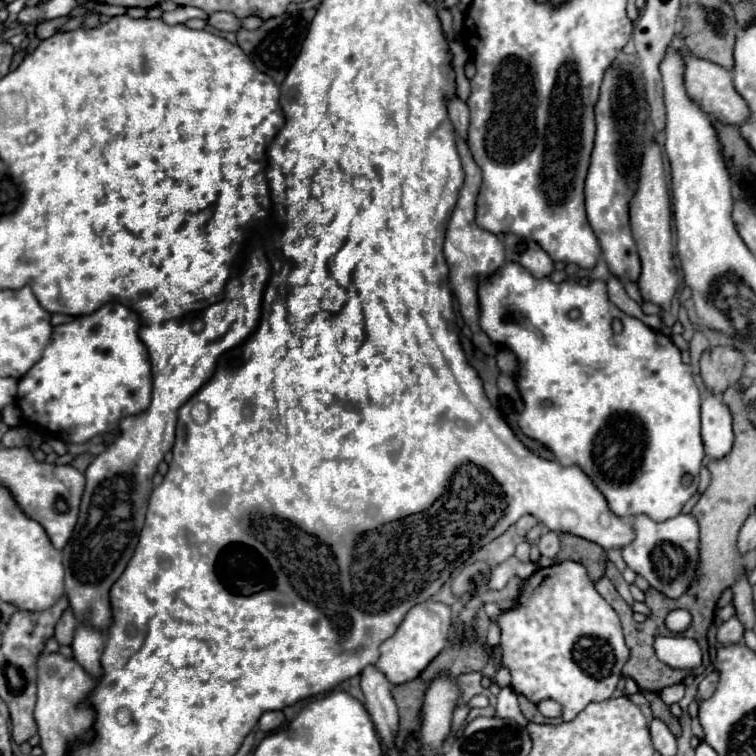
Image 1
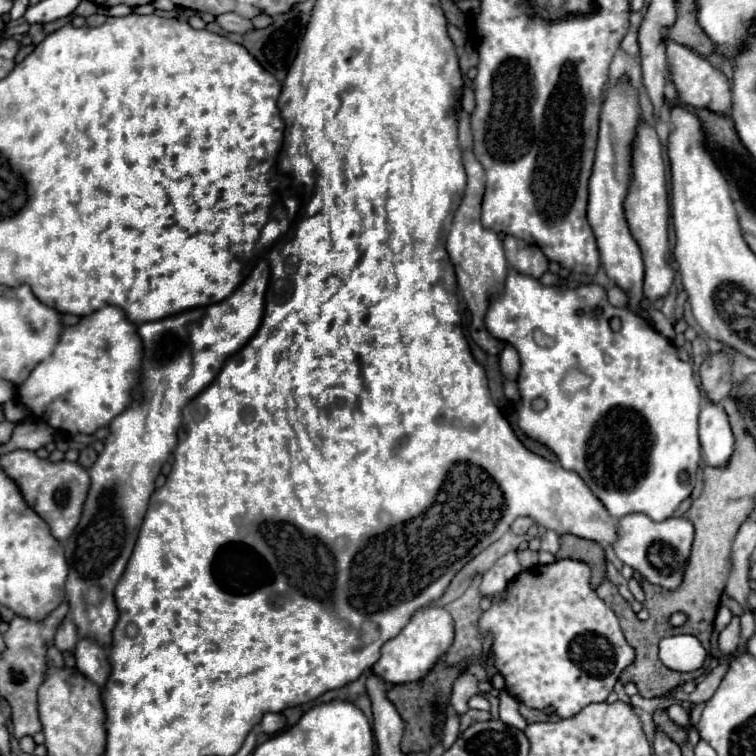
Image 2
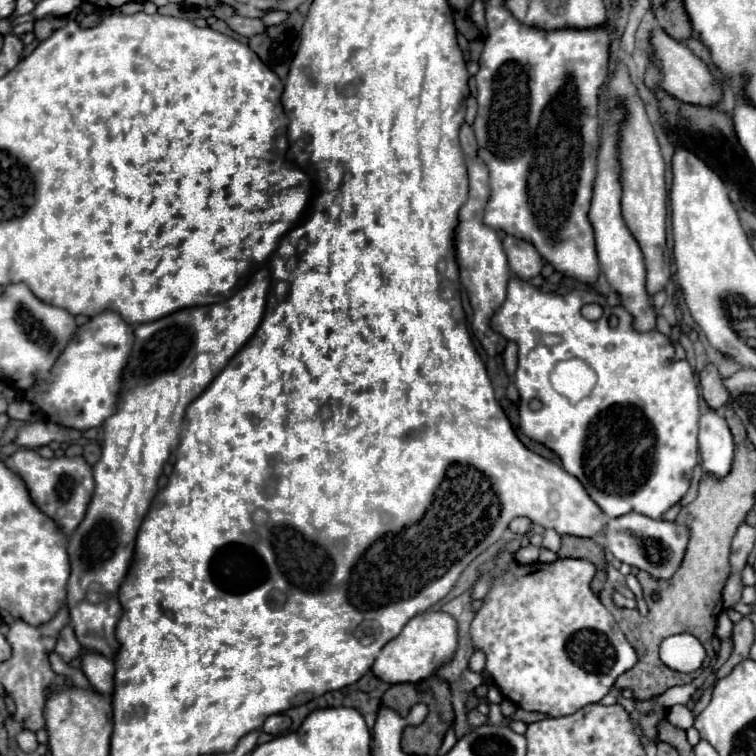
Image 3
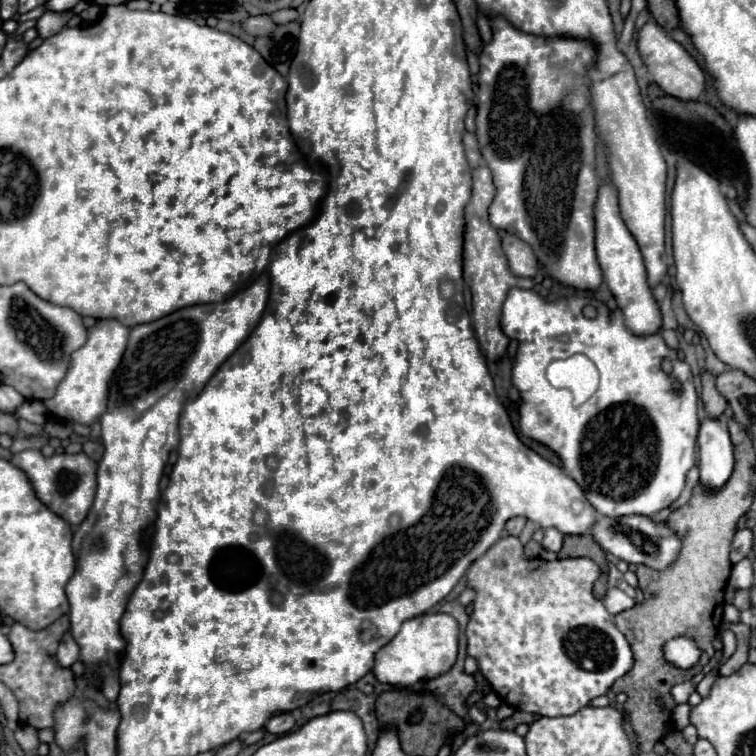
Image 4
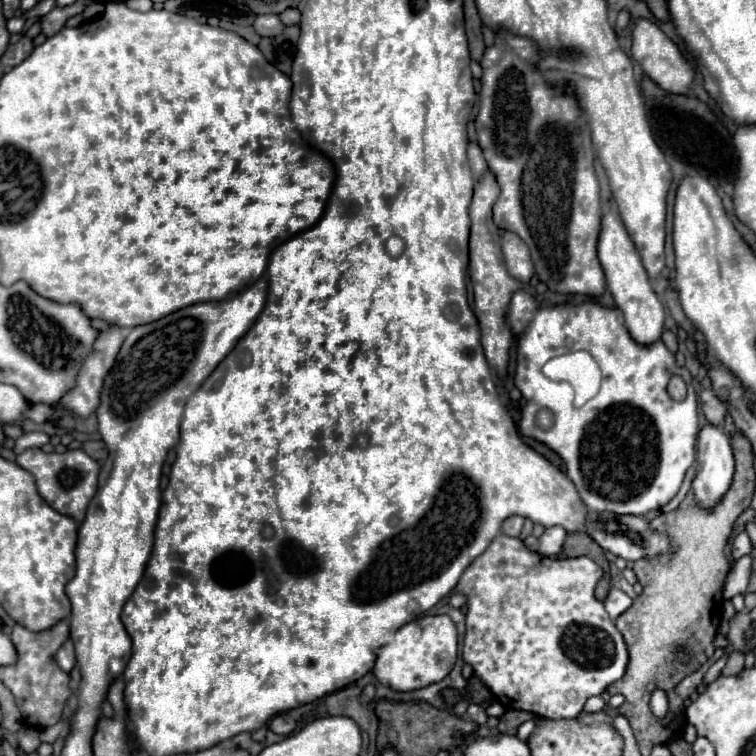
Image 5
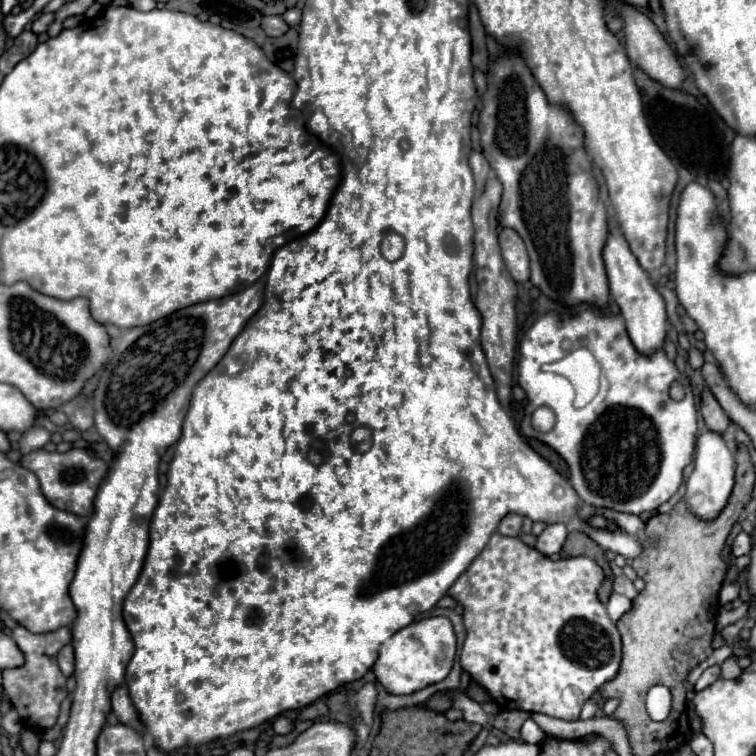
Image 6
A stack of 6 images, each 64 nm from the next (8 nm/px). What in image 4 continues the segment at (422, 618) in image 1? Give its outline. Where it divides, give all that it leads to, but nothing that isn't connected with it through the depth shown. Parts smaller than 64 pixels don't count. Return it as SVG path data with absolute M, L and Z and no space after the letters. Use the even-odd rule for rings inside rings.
M422 614L412 620L406 620L400 632L376 652L374 676L392 686L410 688L418 682L436 678L452 668L458 652L458 622L450 614Z

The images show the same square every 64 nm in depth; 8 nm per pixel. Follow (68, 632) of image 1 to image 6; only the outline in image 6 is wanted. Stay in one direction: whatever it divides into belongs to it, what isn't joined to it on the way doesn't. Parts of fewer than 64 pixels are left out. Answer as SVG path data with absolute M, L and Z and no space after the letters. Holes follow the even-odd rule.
M66 644L60 652L58 652L58 666L62 670L64 676L70 676L74 672L74 650L70 644Z

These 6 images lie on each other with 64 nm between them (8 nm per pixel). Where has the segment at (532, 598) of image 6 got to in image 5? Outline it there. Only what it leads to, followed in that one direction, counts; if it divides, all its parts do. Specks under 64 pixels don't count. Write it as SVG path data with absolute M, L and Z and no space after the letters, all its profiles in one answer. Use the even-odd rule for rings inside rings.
M500 534L494 538L494 542L486 548L486 552L482 556L478 556L468 568L466 572L462 574L458 586L456 586L456 592L462 592L466 594L468 598L468 614L466 614L466 638L464 638L464 662L470 664L474 668L474 672L480 676L480 680L492 690L492 694L498 698L498 702L502 702L502 706L506 710L514 708L514 710L526 710L526 712L532 712L536 716L542 716L542 718L574 718L582 712L584 704L588 698L592 696L598 696L602 694L612 682L620 680L628 668L628 648L626 648L626 642L622 638L622 634L616 630L614 626L614 620L608 616L604 604L600 600L594 598L594 588L596 588L596 582L600 580L602 576L602 568L586 558L586 556L580 556L580 558L558 558L558 560L552 560L552 558L546 558L546 556L540 556L536 552L530 552L520 538L512 538L512 536L506 536L506 534ZM504 578L510 578L510 600L506 598L506 586L504 584Z

